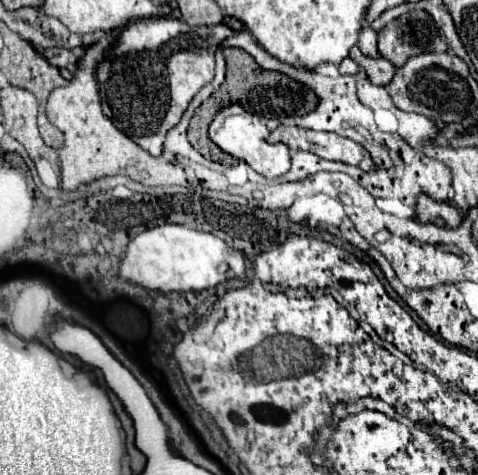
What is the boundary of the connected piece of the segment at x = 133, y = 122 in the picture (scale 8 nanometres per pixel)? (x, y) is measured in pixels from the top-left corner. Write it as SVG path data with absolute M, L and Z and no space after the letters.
M172 16L128 20L128 24L116 32L112 48L96 64L96 80L104 116L112 120L120 132L124 132L148 154L160 156L166 132L180 122L192 96L214 78L214 52L218 44L232 34L234 32L224 24L192 28L186 22L176 20Z

